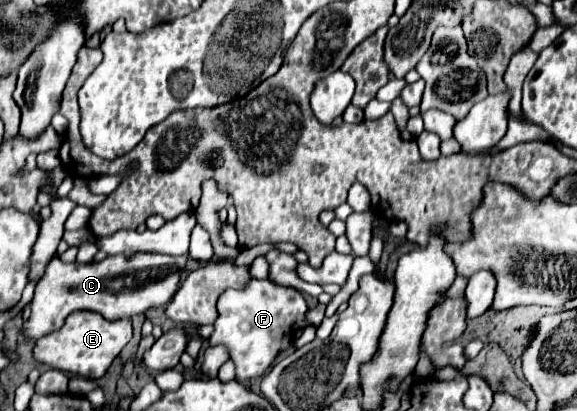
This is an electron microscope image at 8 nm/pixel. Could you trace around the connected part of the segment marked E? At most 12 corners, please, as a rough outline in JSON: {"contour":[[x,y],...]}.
{"contour":[[75,311],[33,357],[97,379],[127,345],[131,319]]}

